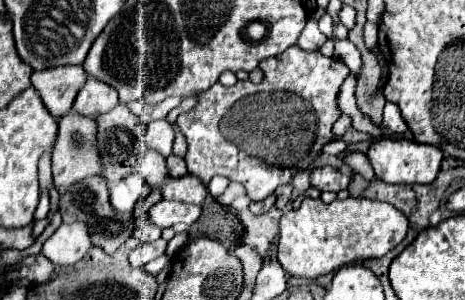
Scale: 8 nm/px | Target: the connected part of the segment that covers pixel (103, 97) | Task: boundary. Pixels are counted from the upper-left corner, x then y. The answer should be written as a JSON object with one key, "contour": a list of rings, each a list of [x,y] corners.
{"contour":[[[88,77],[84,87],[78,91],[74,101],[74,111],[84,117],[98,117],[100,113],[106,113],[118,105],[118,93],[104,85],[98,79]]]}

